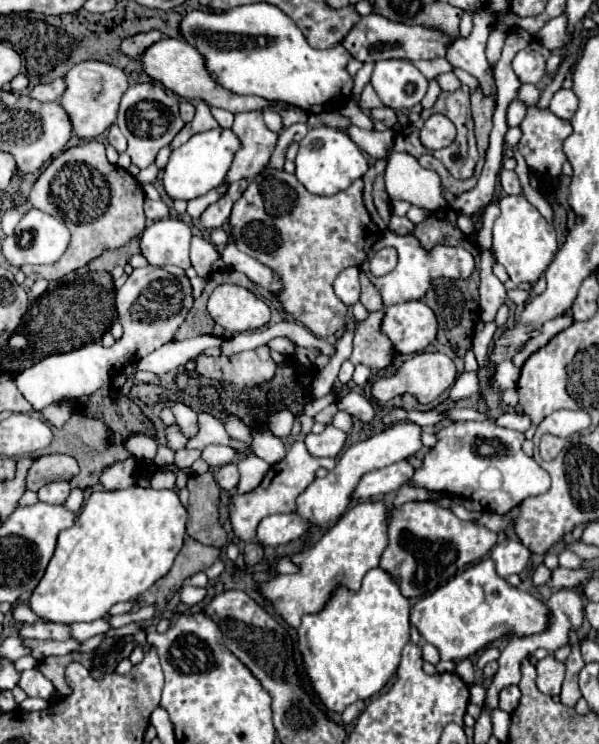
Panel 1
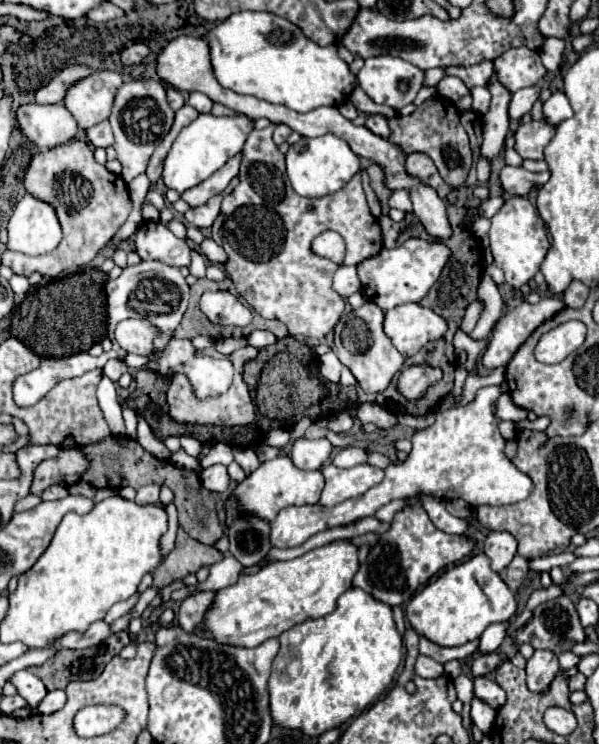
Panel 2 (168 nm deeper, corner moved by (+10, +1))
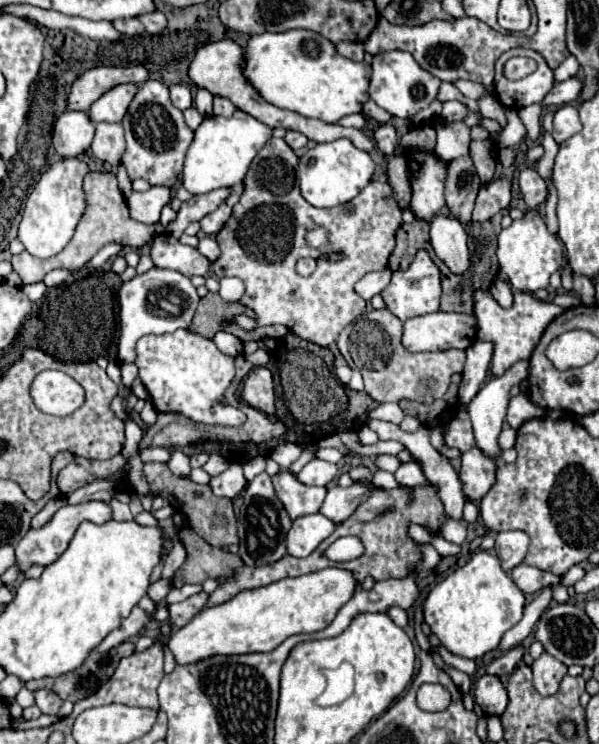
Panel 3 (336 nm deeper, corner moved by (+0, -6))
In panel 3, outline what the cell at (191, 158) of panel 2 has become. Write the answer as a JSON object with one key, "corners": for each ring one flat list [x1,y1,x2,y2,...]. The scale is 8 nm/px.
{"corners":[[236,109,232,117,218,117,218,115,204,117,186,153,182,185,196,195,196,193,210,193,214,189,232,187,234,183,240,183,252,159,266,145,270,137,272,137,272,129,260,123,258,119,254,119,252,115,244,113,242,109]]}

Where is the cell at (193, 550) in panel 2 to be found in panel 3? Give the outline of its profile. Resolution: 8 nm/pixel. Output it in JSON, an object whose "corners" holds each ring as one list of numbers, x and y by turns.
{"corners":[[190,527,180,529,180,541,186,549,186,563,176,571,172,579,174,587,182,587,182,583,202,583,208,577,228,577,244,565,238,555,210,547]]}

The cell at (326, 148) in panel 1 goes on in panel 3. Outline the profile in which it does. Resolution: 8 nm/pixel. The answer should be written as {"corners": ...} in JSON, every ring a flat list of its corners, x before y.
{"corners":[[338,139,332,143,320,143,300,157,298,177,302,197,314,207,336,207,352,201,372,179,374,161,372,157,356,149,348,139]]}

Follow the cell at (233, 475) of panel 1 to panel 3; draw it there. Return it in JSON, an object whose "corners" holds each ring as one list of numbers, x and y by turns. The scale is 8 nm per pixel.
{"corners":[[232,463,224,473,220,473,218,477,212,477,210,481,214,495,228,497,228,499,236,499,244,491,244,485,246,485,246,479,242,475,242,465,238,463]]}

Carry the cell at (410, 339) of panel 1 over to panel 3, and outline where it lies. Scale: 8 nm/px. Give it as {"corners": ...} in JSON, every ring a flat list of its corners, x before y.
{"corners":[[428,313,404,323,402,343,408,351,468,349,476,339,476,319,466,313]]}

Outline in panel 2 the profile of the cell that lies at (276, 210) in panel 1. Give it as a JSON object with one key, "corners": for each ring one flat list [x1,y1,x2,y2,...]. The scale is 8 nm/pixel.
{"corners":[[270,124,264,130,252,130,246,144,244,144,244,158,240,166,240,182,238,186,224,196,222,210,212,224,212,238,228,252,230,260,226,262,226,270,240,292,244,300,262,316,262,318,274,318,286,324,290,336,306,336,322,340,328,332,334,330,336,322,344,314,344,298,340,298,332,290,332,276,338,270,338,264,334,264,328,258,322,258,312,252,312,242,320,232,334,230,338,232,346,242,346,256,344,264,358,264,364,258,374,256,374,252,380,252,382,248,382,234,380,226,370,214,370,208,366,204,366,196,362,190,360,174,352,176,352,180,338,192,310,200,298,196,288,178,284,168,284,154,278,152,278,146,272,142,272,132,276,124]]}

